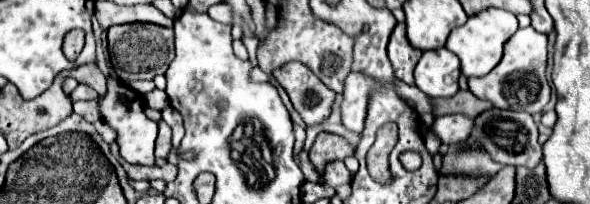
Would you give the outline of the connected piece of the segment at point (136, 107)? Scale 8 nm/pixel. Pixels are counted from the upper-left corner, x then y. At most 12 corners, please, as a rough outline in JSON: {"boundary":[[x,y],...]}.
{"boundary":[[116,77],[100,113],[128,163],[154,165],[158,125]]}

